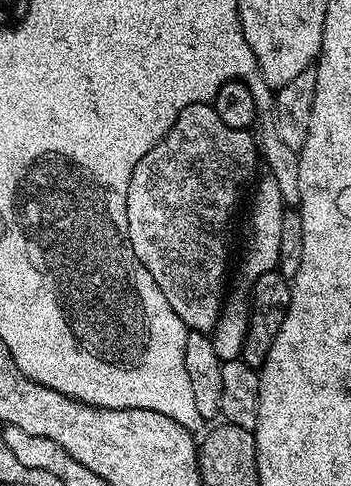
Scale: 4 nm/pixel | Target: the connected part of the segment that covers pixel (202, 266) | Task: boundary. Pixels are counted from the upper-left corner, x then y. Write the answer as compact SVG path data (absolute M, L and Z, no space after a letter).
M208 103L191 104L185 115L191 120L185 125L173 123L171 129L167 129L151 153L139 161L131 185L127 185L127 233L135 257L139 257L147 273L155 277L155 285L163 289L163 297L167 297L171 309L179 313L179 321L183 321L190 331L209 333L221 316L221 308L227 299L229 222L245 186L247 191L258 174L259 143L256 138L253 140L252 130L231 129L231 125L226 125Z

